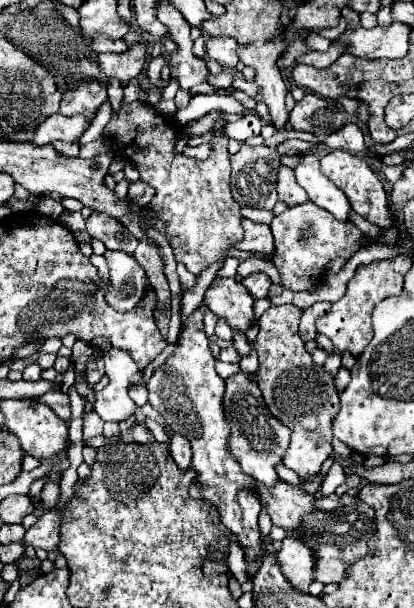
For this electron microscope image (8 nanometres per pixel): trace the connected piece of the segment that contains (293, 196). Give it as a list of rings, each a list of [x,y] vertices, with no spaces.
[[[281,166],[277,172],[277,192],[279,192],[279,200],[287,206],[297,206],[297,204],[309,202],[307,192],[295,182],[295,174],[287,166]]]

